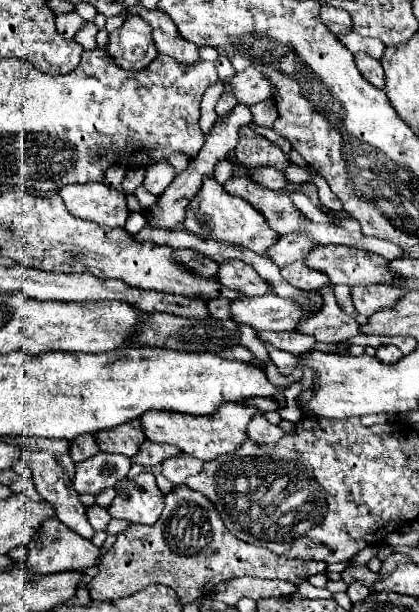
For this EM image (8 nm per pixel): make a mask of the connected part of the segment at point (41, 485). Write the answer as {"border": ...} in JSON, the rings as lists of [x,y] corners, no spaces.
{"border":[[[52,438],[48,442],[52,442],[50,448],[22,448],[22,450],[26,450],[26,458],[22,458],[22,460],[30,466],[30,470],[34,474],[34,484],[36,484],[36,490],[40,492],[40,496],[54,506],[56,518],[62,524],[66,524],[70,530],[80,534],[82,538],[90,540],[94,536],[94,530],[88,524],[88,518],[84,514],[84,504],[78,500],[78,492],[72,486],[76,464],[70,456],[70,442],[66,438]]]}

